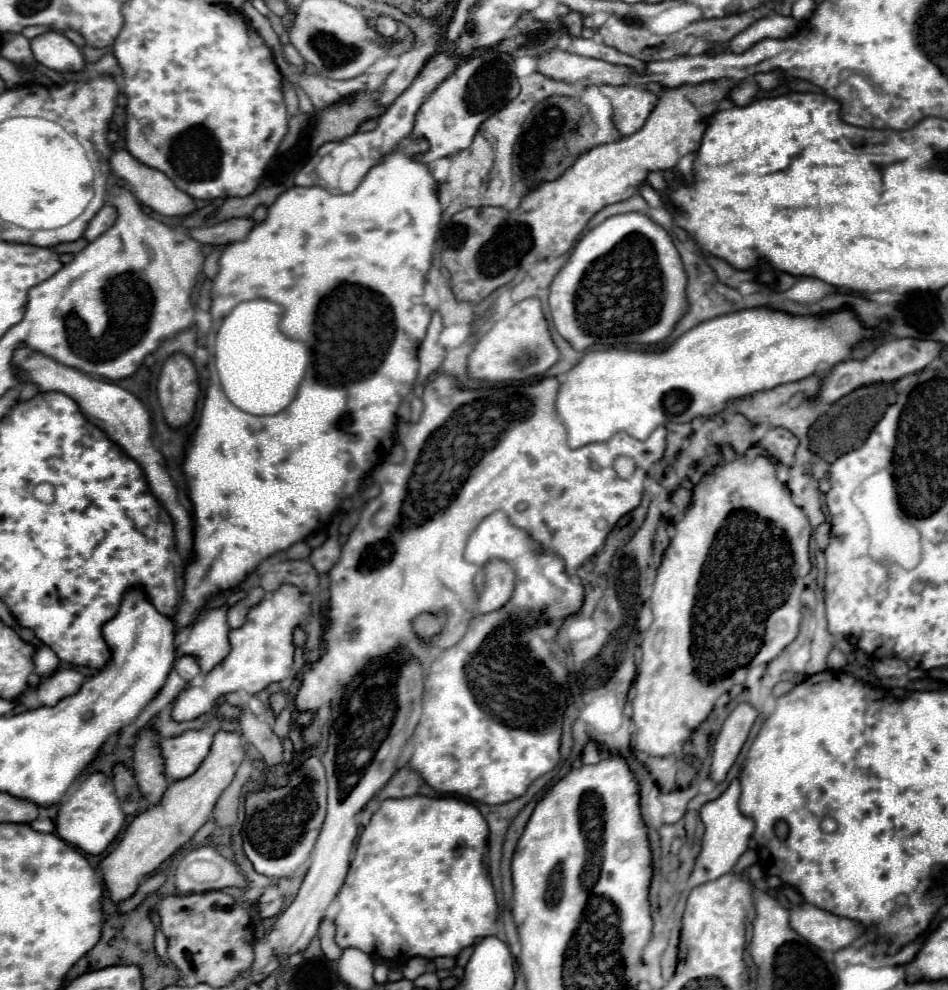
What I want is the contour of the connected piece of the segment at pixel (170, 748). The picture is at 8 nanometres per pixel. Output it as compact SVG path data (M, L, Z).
M206 726L202 730L184 732L176 738L162 738L160 752L164 758L164 774L168 776L168 780L176 782L196 772L212 746L212 736L212 726Z

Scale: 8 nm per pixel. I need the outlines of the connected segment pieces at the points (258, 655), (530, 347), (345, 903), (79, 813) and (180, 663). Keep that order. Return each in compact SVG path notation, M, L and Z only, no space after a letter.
M282 586L268 600L262 600L258 606L250 608L244 626L230 630L230 654L204 676L204 686L188 686L174 698L172 720L196 720L202 714L212 712L220 696L230 692L258 694L268 684L290 678L294 674L292 632L296 626L306 626L308 620L310 608L300 600L300 590L296 586Z
M522 300L488 330L472 354L468 356L468 374L488 382L500 380L528 380L530 376L542 376L558 360L558 350L552 344L548 322L542 314L540 300Z
M408 796L408 798L388 798L380 804L380 808L372 814L370 824L364 828L364 832L358 838L356 844L356 854L350 864L348 876L344 886L338 892L338 904L340 910L334 918L336 924L336 944L340 948L358 948L372 956L374 960L394 960L398 964L404 964L404 960L422 956L422 958L438 958L438 956L458 956L460 950L472 946L478 938L494 936L496 934L496 918L498 918L498 904L496 904L496 894L492 880L488 876L488 866L486 866L486 854L488 854L488 826L480 810L456 796L440 796L440 798L430 798L430 796Z
M88 774L78 788L62 802L56 818L56 834L86 854L102 854L124 826L124 812L114 796L112 780L106 774Z
M180 656L176 660L176 666L178 674L186 680L186 682L192 682L192 676L196 676L200 672L200 666L198 666L198 660L194 656Z

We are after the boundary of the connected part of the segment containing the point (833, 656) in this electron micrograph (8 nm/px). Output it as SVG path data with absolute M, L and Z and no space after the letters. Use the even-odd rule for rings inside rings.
M832 648L830 654L828 654L828 668L832 668L832 670L842 670L846 664L848 664L846 654L844 654L840 648Z

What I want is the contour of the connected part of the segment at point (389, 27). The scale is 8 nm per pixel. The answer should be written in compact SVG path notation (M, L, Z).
M382 14L382 16L378 16L378 20L376 20L376 30L378 30L382 36L392 38L392 36L396 34L396 20Z

